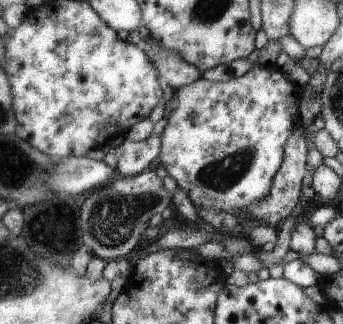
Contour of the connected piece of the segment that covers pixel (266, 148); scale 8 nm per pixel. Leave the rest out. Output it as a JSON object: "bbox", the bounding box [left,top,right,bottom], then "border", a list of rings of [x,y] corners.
{"bbox":[158,62,299,214],"border":[[[257,62],[243,76],[226,82],[201,77],[176,90],[167,90],[163,103],[163,131],[158,157],[168,175],[176,180],[196,208],[234,214],[269,194],[279,166],[284,163],[285,143],[295,128],[297,116],[293,114],[299,112],[299,90],[279,69]]]}

